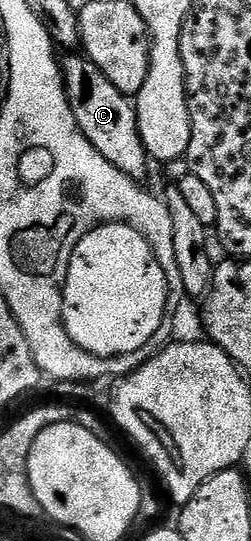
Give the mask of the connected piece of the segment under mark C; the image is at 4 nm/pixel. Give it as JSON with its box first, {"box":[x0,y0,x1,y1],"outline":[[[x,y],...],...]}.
{"box":[61,54,148,181],"outline":[[[70,54],[61,61],[62,80],[66,84],[66,101],[70,104],[72,114],[76,118],[76,126],[96,146],[116,170],[120,170],[130,180],[145,181],[148,157],[142,146],[140,130],[138,129],[138,109],[132,103],[131,97],[126,96],[92,61],[82,54]]]}

